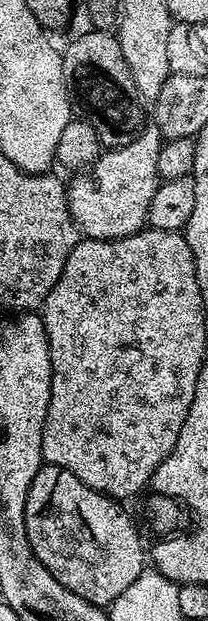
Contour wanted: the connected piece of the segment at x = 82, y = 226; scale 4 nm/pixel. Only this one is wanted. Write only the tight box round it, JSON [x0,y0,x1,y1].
[67,123,162,241]

